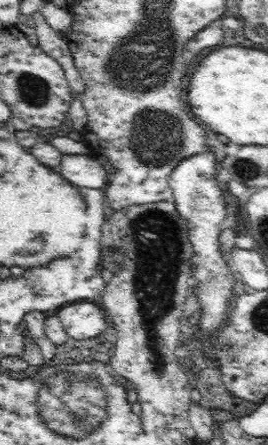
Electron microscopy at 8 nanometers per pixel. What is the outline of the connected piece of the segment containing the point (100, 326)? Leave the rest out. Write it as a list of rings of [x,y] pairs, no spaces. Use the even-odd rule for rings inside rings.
[[[94,301],[66,304],[58,309],[57,314],[71,339],[91,339],[108,327],[113,327],[109,321],[105,321],[105,314]]]

